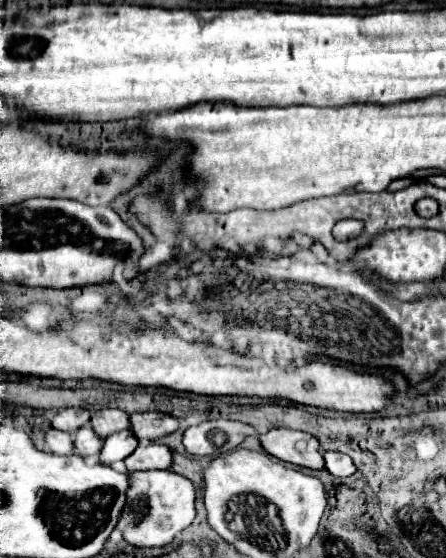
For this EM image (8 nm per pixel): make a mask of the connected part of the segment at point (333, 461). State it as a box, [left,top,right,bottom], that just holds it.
[323,451,357,477]

